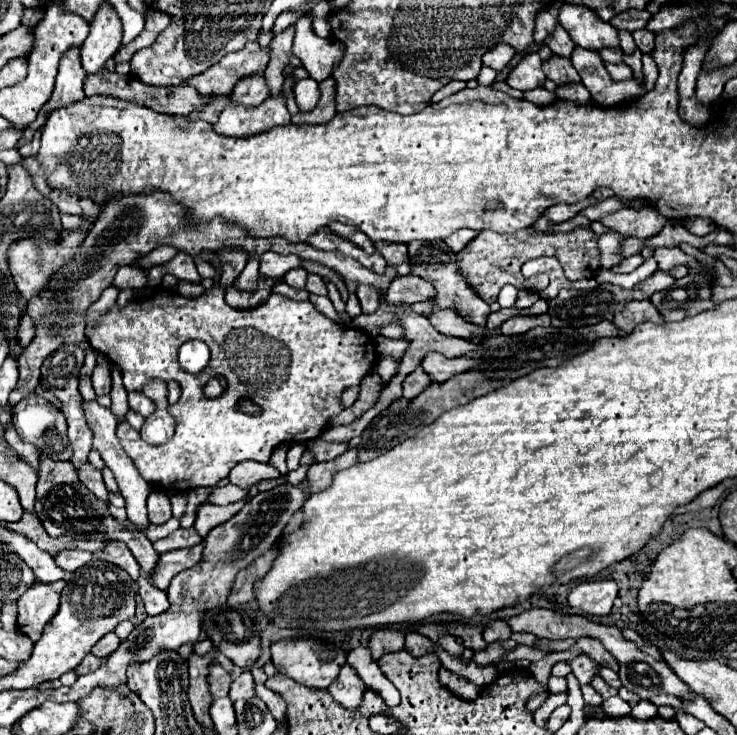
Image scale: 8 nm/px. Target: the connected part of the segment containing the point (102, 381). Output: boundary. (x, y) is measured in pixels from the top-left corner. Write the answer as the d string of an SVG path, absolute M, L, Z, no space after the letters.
M95 366L93 370L93 388L97 392L97 396L109 394L111 390L111 372L107 366Z

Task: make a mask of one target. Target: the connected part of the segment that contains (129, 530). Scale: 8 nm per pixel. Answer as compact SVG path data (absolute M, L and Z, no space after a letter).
M39 452L39 482L37 482L37 500L35 500L35 514L41 518L43 528L51 536L71 536L75 540L119 540L125 542L135 560L141 566L143 576L151 576L159 554L155 552L153 544L147 540L143 532L133 528L129 522L115 520L107 504L99 500L93 492L89 492L77 478L77 470L69 462L57 462Z

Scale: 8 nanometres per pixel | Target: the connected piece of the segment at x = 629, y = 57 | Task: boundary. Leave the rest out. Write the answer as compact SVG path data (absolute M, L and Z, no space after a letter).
M635 48L635 52L633 54L625 54L623 56L623 60L625 60L625 64L629 64L631 68L633 68L633 74L639 78L641 76L641 50L639 48Z

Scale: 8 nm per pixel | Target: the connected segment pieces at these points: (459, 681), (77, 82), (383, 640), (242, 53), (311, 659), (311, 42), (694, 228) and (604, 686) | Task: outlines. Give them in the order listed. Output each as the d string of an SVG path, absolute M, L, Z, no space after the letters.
M440 668L438 678L447 690L466 700L474 700L481 693L481 687L457 676L457 674L453 674L453 672L449 672L447 668Z
M69 48L65 54L63 54L63 60L59 64L59 74L57 74L57 80L55 80L55 90L51 94L51 100L43 106L41 110L41 116L37 120L37 124L31 124L25 128L23 132L23 138L21 138L21 146L31 142L35 130L43 124L45 116L55 110L55 108L61 108L61 106L67 106L69 102L77 102L77 100L83 100L85 94L83 94L83 78L85 78L85 72L83 72L83 66L79 64L79 48Z
M381 628L381 630L375 630L371 634L367 648L371 650L371 658L379 660L387 652L399 652L399 650L403 650L403 644L405 644L405 636L403 636L401 630Z
M257 42L245 44L245 48L241 48L239 52L223 56L221 62L217 62L203 74L189 78L185 84L197 88L203 96L227 96L241 78L263 72L267 68L269 54L271 48L261 48Z
M313 636L307 638L287 638L287 640L279 640L275 644L271 644L271 656L273 656L273 664L275 668L285 674L291 676L295 682L301 682L305 686L313 686L313 688L329 688L329 684L337 678L341 666L347 660L347 654L343 650L327 650L321 646L321 642Z
M301 16L295 26L297 30L291 52L300 59L313 80L327 80L335 64L339 64L339 56L343 56L343 44L313 34L313 16Z
M693 218L693 220L687 222L687 230L691 230L697 236L705 236L705 234L713 232L715 226L709 220L705 220L705 218Z
M597 676L593 682L591 682L591 686L603 696L603 698L609 698L609 696L617 696L617 690L615 688L611 688L601 676Z

